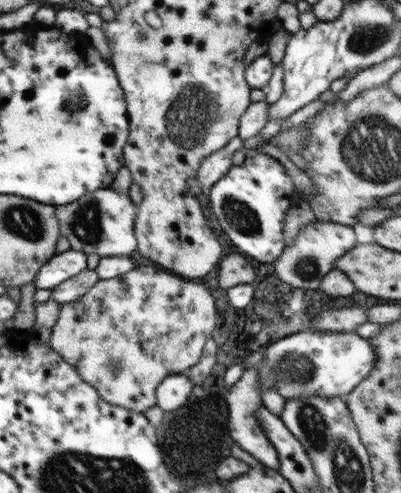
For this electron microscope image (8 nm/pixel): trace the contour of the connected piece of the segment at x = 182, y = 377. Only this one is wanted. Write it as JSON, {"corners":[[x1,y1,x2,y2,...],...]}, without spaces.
{"corners":[[179,373,169,376,169,380,161,384,161,388,156,388,156,406,167,412,177,410,179,406,187,402,191,392,195,392,193,384,194,382,186,374]]}

